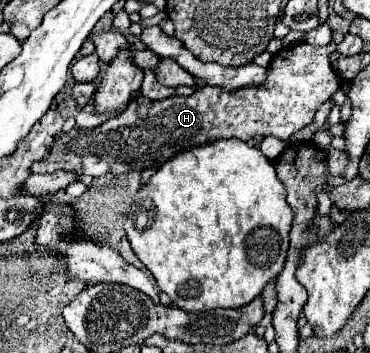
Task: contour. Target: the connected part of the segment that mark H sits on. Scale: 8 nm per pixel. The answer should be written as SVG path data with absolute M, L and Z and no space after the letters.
M293 43L273 55L267 67L267 79L261 85L239 87L227 91L223 87L203 87L189 97L167 97L151 101L139 97L127 109L95 129L71 129L55 139L49 153L31 165L33 173L71 171L77 175L101 177L107 171L115 175L127 171L143 171L147 167L161 167L167 159L183 149L197 147L219 137L237 137L251 141L255 135L275 135L287 141L295 131L309 125L321 103L331 99L333 91L341 87L335 75L329 53L337 47L313 47L309 43Z

